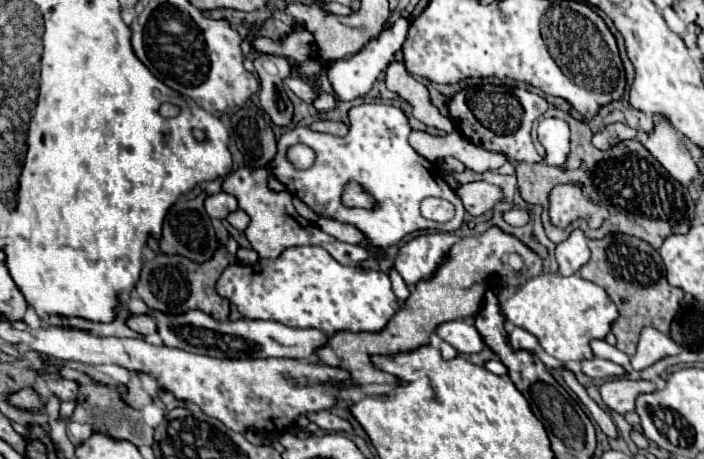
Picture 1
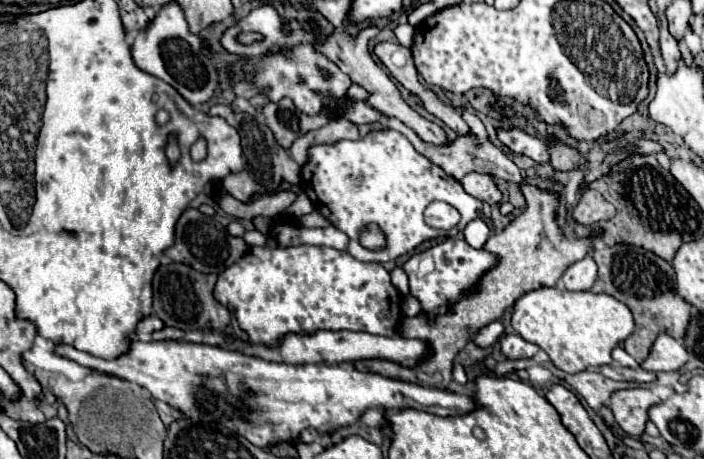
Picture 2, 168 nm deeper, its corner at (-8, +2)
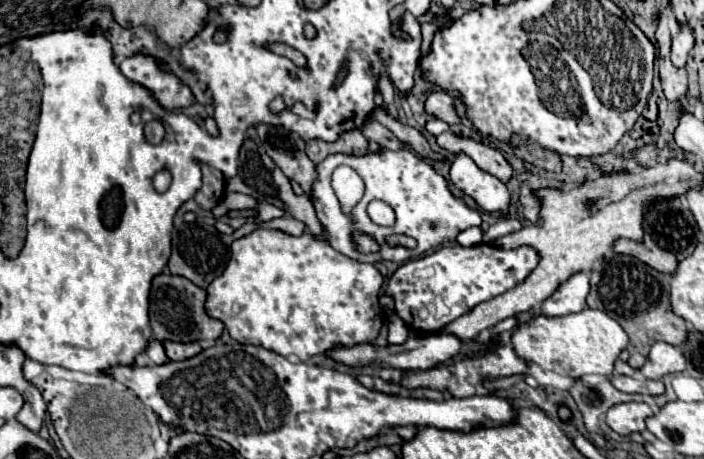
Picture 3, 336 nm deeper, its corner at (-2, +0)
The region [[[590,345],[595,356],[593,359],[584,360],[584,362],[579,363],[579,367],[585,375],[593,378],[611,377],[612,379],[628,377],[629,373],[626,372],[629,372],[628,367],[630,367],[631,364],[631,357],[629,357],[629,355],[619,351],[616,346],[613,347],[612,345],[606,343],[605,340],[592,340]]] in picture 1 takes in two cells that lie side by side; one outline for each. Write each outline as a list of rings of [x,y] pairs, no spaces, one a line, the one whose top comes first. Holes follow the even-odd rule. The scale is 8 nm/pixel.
[[[592,340],[590,342],[592,351],[594,355],[599,359],[606,359],[608,361],[612,361],[612,363],[616,363],[616,365],[621,365],[622,367],[628,369],[631,364],[631,357],[619,351],[616,346],[612,346],[606,343],[605,340]]]
[[[594,356],[593,359],[584,360],[584,362],[579,363],[581,371],[588,375],[588,377],[593,378],[625,378],[628,377],[628,369],[622,367],[621,365],[616,365],[612,361],[606,359],[599,359]]]

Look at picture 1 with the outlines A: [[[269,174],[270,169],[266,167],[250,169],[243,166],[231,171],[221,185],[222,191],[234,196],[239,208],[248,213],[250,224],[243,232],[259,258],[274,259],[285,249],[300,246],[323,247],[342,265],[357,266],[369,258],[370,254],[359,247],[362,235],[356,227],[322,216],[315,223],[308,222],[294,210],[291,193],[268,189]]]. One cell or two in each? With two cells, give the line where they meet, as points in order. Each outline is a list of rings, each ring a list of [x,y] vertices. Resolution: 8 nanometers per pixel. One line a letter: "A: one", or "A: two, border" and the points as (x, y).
A: two, border (315, 221), (327, 234), (331, 234), (344, 242), (358, 244)

